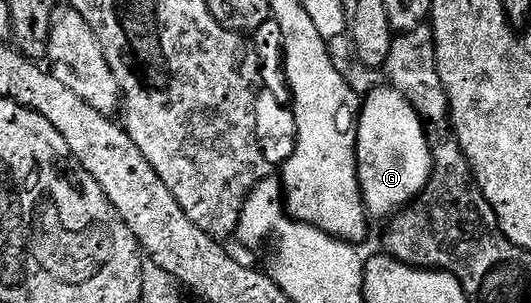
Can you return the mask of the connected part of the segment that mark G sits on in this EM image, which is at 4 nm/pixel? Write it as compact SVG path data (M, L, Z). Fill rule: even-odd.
M391 86L377 88L368 97L364 97L361 115L357 117L357 173L361 198L365 211L370 217L392 217L405 205L416 198L425 189L429 175L433 173L433 149L429 146L426 125L423 117L413 109L411 104Z

